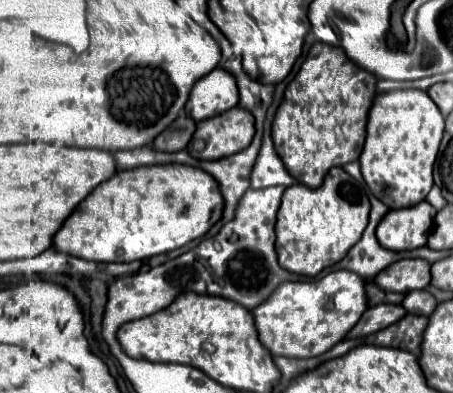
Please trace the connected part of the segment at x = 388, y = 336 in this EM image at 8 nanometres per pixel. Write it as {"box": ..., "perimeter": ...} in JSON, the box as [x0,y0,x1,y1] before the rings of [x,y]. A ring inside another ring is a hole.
{"box":[364,315,428,355],"perimeter":[[[404,315],[398,323],[364,337],[364,343],[396,347],[412,355],[420,355],[420,341],[422,341],[422,331],[426,323],[428,323],[428,317],[424,315]]]}

